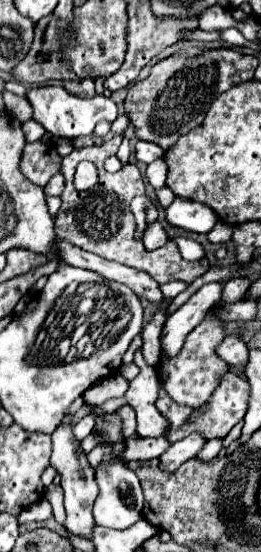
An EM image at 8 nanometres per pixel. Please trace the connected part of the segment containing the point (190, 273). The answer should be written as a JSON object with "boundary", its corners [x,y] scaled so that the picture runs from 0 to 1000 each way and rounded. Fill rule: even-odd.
{"boundary":[[[452,245],[452,248],[437,248],[429,255],[414,255],[398,263],[284,270],[268,281],[238,284],[238,317],[253,324],[253,342],[230,353],[238,371],[230,371],[215,400],[207,400],[222,433],[261,437],[291,447],[314,447],[322,455],[368,458],[398,469],[452,473],[467,480],[490,480],[490,484],[513,484],[513,487],[536,487],[536,491],[567,491],[605,513],[644,513],[644,509],[674,509],[674,505],[736,513],[751,502],[766,502],[797,487],[797,469],[789,466],[766,469],[766,473],[713,473],[713,469],[697,469],[697,462],[690,462],[667,437],[644,437],[613,451],[567,455],[552,447],[552,440],[513,429],[521,400],[513,400],[513,389],[498,382],[498,364],[521,353],[559,350],[544,313],[521,299],[475,299],[444,313],[414,313],[398,306],[398,292],[421,281],[444,281],[460,259],[467,259],[467,248]],[[322,288],[360,292],[360,299],[383,310],[383,332],[368,332],[360,342],[345,342],[345,346],[291,346],[284,335],[276,335],[276,317],[284,317],[291,299]]]}

